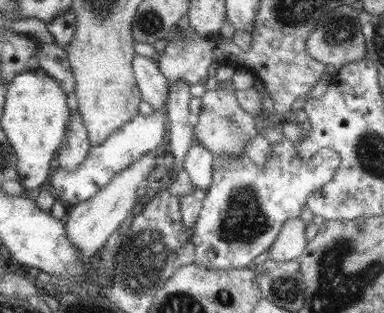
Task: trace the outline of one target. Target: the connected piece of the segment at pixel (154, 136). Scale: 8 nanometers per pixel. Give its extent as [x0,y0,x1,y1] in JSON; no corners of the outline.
[46,110,167,205]

